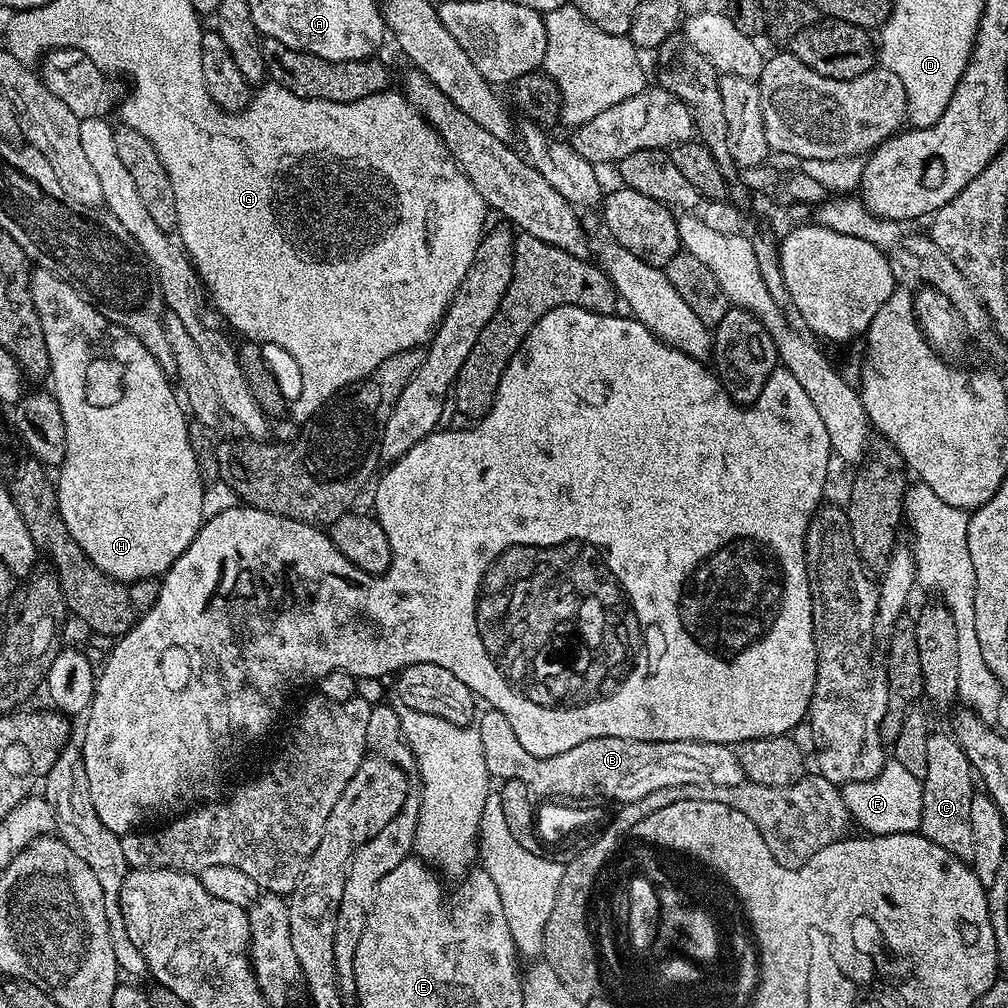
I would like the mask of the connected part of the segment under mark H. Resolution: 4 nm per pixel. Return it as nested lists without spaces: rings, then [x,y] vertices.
[[[37,267],[32,274],[32,297],[38,310],[38,318],[42,322],[42,334],[46,338],[50,381],[52,380],[50,391],[62,410],[62,422],[66,422],[66,454],[64,463],[58,469],[60,480],[58,476],[55,481],[56,501],[62,522],[66,522],[66,530],[70,530],[74,542],[78,542],[78,546],[84,548],[88,561],[107,576],[111,576],[113,580],[131,582],[163,577],[172,563],[184,553],[186,546],[194,542],[200,525],[206,519],[202,514],[205,485],[201,483],[198,474],[198,462],[194,450],[190,450],[188,437],[190,420],[182,407],[181,397],[174,389],[173,381],[162,370],[162,366],[154,362],[154,354],[150,354],[150,350],[146,350],[146,346],[142,346],[142,342],[138,342],[134,334],[124,331],[122,326],[111,324],[77,288],[70,286],[70,282],[66,282],[50,270]]]

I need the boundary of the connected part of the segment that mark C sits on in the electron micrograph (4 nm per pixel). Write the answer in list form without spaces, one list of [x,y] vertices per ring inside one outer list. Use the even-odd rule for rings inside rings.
[[[933,731],[926,742],[926,774],[922,777],[922,816],[919,833],[938,842],[952,856],[971,861],[974,854],[974,833],[970,826],[970,802],[974,795],[972,763],[966,758],[955,736],[947,731]]]

